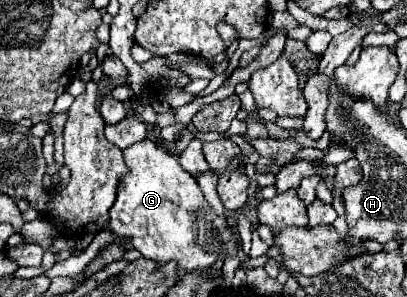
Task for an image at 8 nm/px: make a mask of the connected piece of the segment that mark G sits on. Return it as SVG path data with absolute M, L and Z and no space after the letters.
M143 139L127 149L123 149L123 157L127 161L129 173L119 179L117 185L117 199L113 207L109 209L111 217L111 231L117 235L127 235L131 237L131 243L137 251L141 251L143 257L151 257L159 265L167 261L177 261L179 275L187 271L199 271L211 267L217 257L227 257L227 255L237 255L237 235L235 231L225 223L225 217L219 217L211 205L205 201L197 181L193 175L181 169L179 161L159 149L151 139Z

